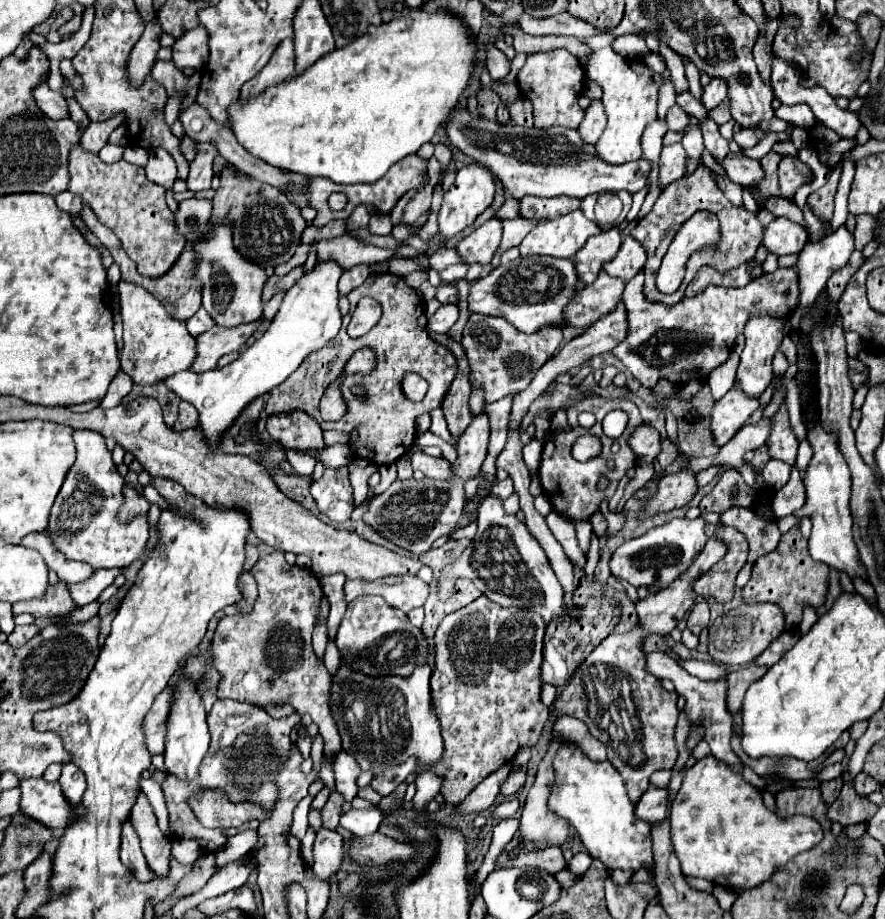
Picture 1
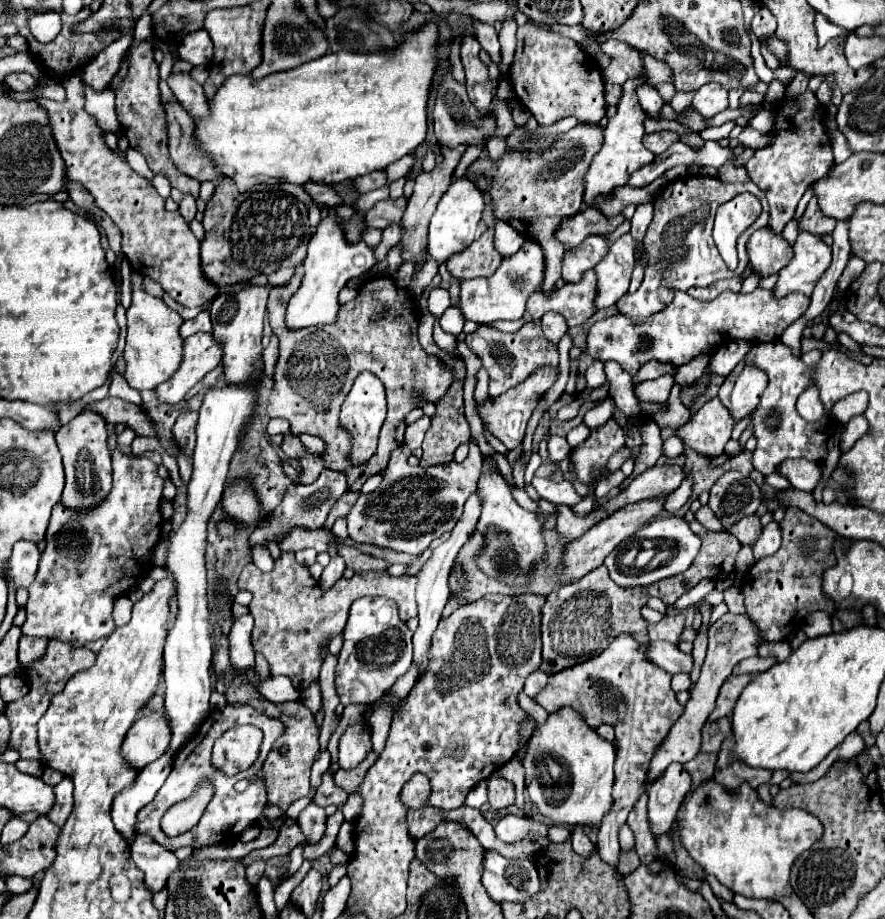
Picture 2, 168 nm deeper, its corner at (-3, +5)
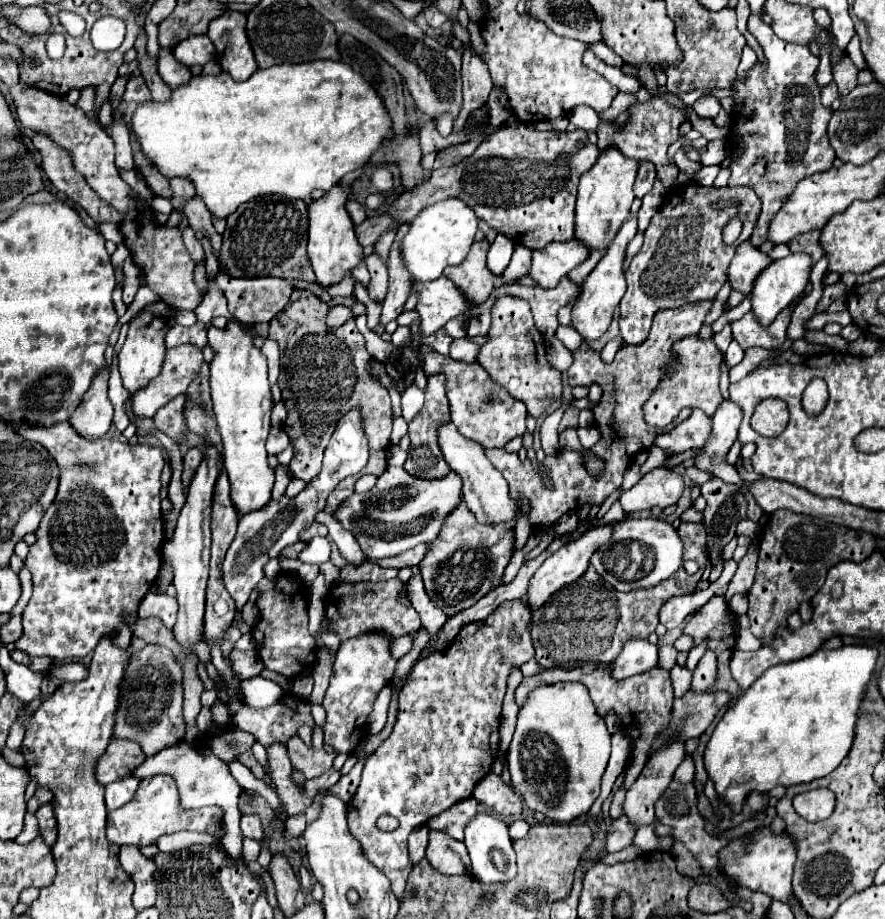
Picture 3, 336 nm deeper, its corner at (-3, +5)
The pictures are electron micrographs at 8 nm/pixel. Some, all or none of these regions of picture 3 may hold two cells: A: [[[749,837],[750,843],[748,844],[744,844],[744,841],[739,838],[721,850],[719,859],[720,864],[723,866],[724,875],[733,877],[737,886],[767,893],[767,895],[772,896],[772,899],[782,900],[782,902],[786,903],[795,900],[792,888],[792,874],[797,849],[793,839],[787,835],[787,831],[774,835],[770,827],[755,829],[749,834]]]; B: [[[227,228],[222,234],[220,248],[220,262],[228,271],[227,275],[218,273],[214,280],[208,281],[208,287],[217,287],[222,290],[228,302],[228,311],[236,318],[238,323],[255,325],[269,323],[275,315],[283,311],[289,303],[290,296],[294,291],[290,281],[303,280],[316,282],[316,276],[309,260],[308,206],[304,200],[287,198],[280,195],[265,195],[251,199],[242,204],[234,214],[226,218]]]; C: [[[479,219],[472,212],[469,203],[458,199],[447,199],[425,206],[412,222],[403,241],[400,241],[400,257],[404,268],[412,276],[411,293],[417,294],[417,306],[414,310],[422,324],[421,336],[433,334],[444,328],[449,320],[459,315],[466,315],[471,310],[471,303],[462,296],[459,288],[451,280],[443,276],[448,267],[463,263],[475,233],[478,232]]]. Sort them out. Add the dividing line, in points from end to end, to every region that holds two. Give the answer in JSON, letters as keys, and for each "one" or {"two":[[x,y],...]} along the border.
{"A":"one","B":{"two":[[227,275],[235,277],[273,276],[289,281]]},"C":{"two":[[442,275],[430,280],[412,278]]}}

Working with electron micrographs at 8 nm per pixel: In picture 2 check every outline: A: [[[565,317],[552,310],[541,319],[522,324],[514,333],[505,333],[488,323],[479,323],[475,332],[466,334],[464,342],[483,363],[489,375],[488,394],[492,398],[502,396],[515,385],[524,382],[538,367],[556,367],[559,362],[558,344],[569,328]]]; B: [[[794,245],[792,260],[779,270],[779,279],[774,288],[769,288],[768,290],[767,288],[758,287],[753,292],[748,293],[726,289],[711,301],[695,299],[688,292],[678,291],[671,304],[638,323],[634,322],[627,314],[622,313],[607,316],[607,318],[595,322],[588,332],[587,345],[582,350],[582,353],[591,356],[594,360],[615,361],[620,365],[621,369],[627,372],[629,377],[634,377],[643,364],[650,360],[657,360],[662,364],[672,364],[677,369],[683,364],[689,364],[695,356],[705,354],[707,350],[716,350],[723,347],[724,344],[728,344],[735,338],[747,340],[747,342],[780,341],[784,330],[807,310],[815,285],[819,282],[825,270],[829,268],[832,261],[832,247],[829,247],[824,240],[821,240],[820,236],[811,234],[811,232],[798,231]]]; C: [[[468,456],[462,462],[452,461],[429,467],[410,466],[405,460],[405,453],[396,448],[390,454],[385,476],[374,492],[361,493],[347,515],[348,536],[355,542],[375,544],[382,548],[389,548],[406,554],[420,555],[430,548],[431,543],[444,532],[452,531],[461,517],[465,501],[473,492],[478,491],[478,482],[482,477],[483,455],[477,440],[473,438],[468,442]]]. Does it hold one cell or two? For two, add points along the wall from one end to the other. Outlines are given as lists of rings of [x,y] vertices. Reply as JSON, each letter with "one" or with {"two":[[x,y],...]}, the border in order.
{"A":{"two":[[540,319],[542,333],[557,345]]},"B":{"two":[[774,288],[774,293],[779,297],[792,292],[803,293],[809,297]]},"C":"one"}

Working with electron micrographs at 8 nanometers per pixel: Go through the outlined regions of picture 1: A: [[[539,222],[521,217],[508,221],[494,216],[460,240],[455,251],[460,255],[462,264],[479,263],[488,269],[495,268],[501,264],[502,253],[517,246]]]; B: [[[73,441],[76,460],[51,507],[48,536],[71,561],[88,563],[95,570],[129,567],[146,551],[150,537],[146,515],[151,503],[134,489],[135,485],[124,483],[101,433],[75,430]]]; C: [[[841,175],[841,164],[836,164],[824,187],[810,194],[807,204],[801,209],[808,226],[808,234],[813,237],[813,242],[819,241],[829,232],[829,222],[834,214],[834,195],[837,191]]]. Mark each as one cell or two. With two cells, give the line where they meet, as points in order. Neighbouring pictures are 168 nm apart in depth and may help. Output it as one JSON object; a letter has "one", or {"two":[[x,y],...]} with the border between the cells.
{"A":{"two":[[502,220],[500,241],[488,266]]},"B":{"two":[[124,483],[123,502],[115,514],[116,519],[124,524],[138,515],[145,516]]},"C":{"two":[[807,203],[810,209],[822,221],[827,223]]}}

